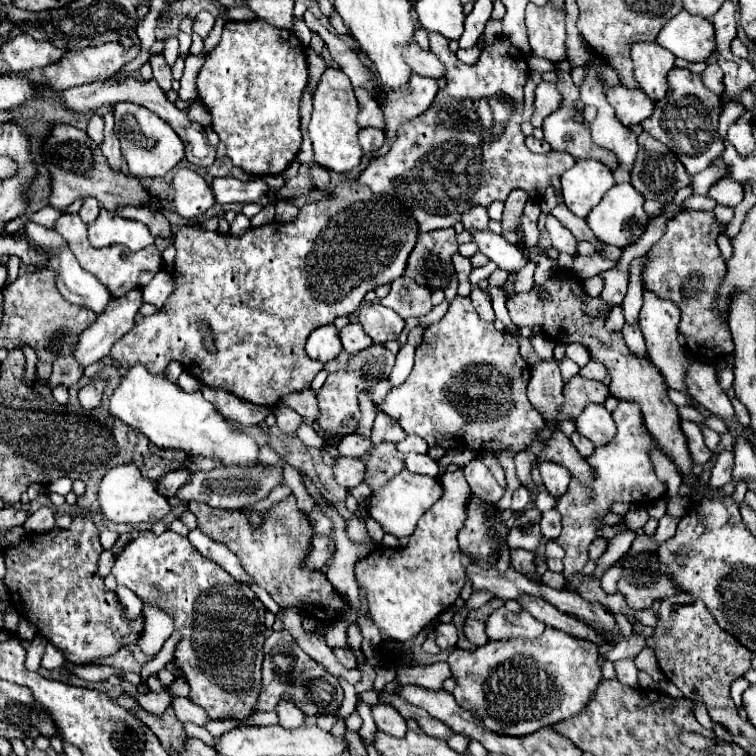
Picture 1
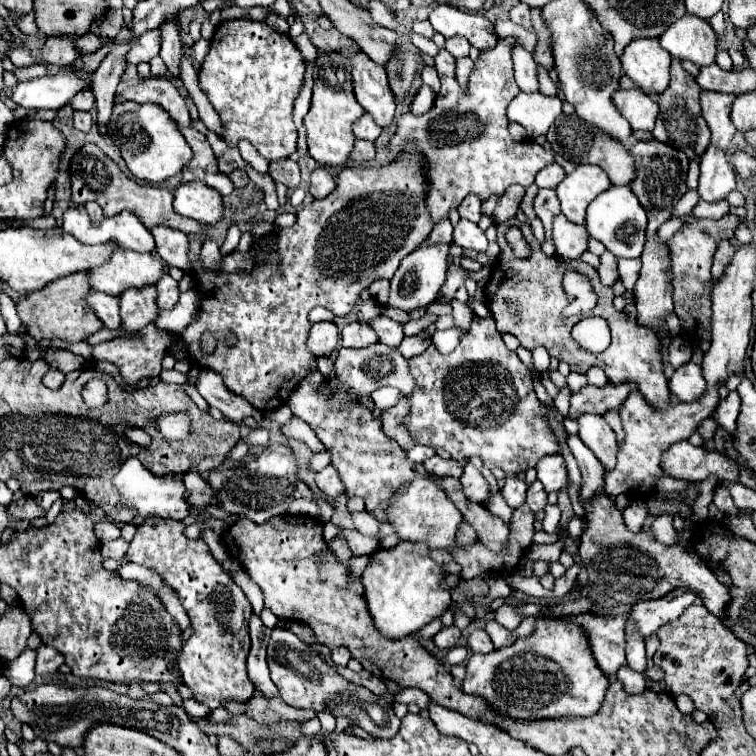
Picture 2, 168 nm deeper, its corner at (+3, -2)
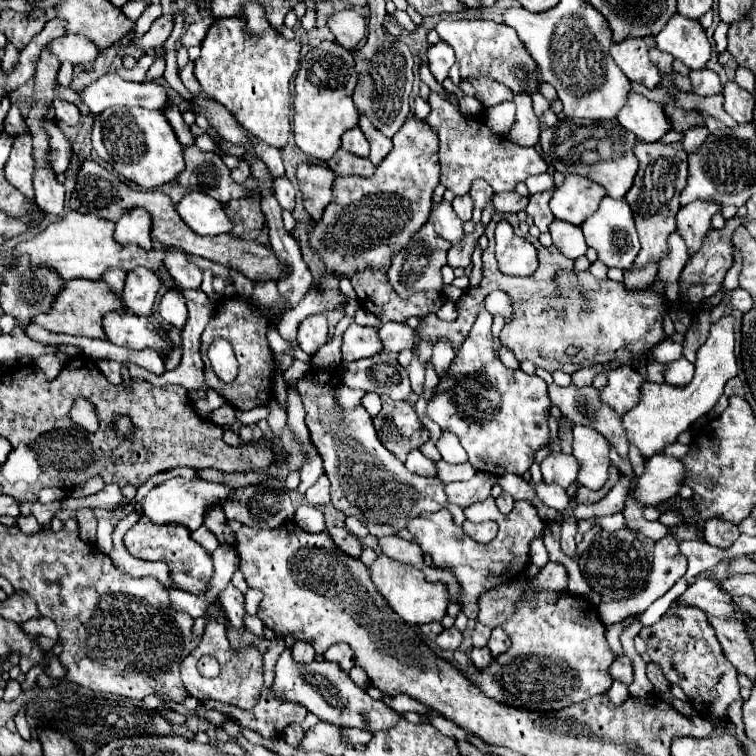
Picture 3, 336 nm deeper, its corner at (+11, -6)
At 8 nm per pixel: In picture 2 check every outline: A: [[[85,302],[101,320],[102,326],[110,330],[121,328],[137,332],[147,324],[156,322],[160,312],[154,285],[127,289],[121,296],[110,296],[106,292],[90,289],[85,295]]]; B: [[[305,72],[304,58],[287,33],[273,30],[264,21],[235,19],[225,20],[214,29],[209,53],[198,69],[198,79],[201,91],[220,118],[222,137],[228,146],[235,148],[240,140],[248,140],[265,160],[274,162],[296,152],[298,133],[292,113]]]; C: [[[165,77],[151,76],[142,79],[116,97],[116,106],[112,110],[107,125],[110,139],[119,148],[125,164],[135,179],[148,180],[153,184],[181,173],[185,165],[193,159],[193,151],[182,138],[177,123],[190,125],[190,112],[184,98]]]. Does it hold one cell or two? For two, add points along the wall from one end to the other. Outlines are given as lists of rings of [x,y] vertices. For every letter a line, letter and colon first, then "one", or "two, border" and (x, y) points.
A: two, border (118, 296), (119, 312), (120, 327)
B: one
C: two, border (117, 102), (132, 100), (138, 103), (157, 103), (176, 123)

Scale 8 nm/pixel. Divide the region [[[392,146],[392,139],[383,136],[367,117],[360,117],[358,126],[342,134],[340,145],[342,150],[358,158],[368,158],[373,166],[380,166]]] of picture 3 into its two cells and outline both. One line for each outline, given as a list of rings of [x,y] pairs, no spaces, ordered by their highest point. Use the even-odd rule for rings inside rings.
[[[360,117],[358,128],[363,131],[370,145],[368,159],[373,163],[373,166],[380,166],[381,162],[384,161],[392,149],[392,139],[383,136],[379,130],[374,128],[367,117]]]
[[[355,126],[355,128],[351,128],[342,134],[340,147],[342,150],[346,150],[355,156],[358,156],[358,158],[369,157],[369,142],[367,142],[367,138],[365,138],[363,131],[358,128],[358,126]]]

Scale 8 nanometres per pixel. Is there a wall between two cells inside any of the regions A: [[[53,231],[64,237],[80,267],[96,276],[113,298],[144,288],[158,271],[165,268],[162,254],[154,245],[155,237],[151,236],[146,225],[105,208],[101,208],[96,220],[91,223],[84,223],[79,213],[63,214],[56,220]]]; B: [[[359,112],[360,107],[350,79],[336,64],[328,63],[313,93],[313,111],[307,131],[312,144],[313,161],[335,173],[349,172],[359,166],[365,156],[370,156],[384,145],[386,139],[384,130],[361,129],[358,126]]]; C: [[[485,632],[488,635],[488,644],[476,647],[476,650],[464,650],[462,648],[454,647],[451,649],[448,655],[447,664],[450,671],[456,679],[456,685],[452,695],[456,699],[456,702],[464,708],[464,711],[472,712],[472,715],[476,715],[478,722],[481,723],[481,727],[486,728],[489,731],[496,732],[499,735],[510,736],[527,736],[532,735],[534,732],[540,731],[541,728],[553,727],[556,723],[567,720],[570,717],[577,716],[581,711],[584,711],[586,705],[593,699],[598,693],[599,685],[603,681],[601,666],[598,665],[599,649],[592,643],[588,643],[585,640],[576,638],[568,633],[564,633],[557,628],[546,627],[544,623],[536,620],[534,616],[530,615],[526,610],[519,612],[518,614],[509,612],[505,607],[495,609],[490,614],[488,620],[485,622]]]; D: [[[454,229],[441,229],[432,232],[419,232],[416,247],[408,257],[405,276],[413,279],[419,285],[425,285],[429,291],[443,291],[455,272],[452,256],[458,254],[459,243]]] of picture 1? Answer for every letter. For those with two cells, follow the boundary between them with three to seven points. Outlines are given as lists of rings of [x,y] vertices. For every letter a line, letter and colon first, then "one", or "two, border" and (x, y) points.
A: two, border (87, 223), (86, 237), (96, 247), (123, 244), (137, 250), (146, 245), (153, 245)
B: two, border (361, 129), (358, 132), (358, 143), (364, 156)
C: two, border (546, 627), (542, 633), (531, 639), (509, 637), (489, 641)
D: one

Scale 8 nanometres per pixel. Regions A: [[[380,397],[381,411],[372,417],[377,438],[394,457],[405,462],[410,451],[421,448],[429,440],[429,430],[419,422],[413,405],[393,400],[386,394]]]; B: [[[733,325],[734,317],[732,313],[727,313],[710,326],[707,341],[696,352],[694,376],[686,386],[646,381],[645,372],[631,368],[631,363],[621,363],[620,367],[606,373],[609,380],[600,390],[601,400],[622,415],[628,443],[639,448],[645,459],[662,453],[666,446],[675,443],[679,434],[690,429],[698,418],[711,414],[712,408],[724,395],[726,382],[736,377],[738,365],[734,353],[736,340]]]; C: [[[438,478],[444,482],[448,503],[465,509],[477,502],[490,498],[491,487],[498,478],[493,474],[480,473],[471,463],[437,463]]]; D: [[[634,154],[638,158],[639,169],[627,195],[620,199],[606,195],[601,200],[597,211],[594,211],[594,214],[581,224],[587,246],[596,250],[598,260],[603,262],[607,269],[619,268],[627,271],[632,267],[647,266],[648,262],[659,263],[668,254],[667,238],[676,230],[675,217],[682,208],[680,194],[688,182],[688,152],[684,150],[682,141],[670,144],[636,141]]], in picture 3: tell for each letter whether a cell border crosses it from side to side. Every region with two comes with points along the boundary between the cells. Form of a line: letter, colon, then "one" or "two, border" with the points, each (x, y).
A: one
B: two, border (645, 380), (641, 385), (640, 399), (622, 415)
C: two, border (478, 471), (466, 480), (456, 480), (445, 484)
D: two, border (623, 199), (632, 211), (639, 241), (639, 250), (633, 261), (634, 266)

